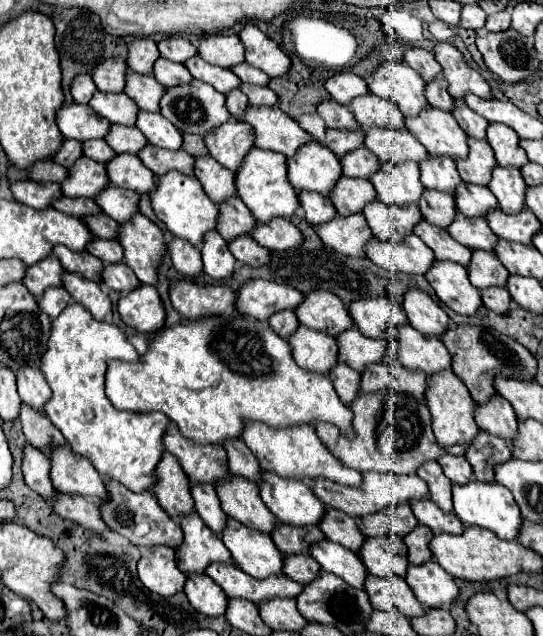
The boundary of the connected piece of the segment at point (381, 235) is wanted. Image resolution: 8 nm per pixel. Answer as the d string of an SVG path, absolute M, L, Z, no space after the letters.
M380 199L364 207L364 217L380 241L402 243L414 233L414 227L422 221L418 205L408 205L408 209L396 209L394 205L384 205Z

